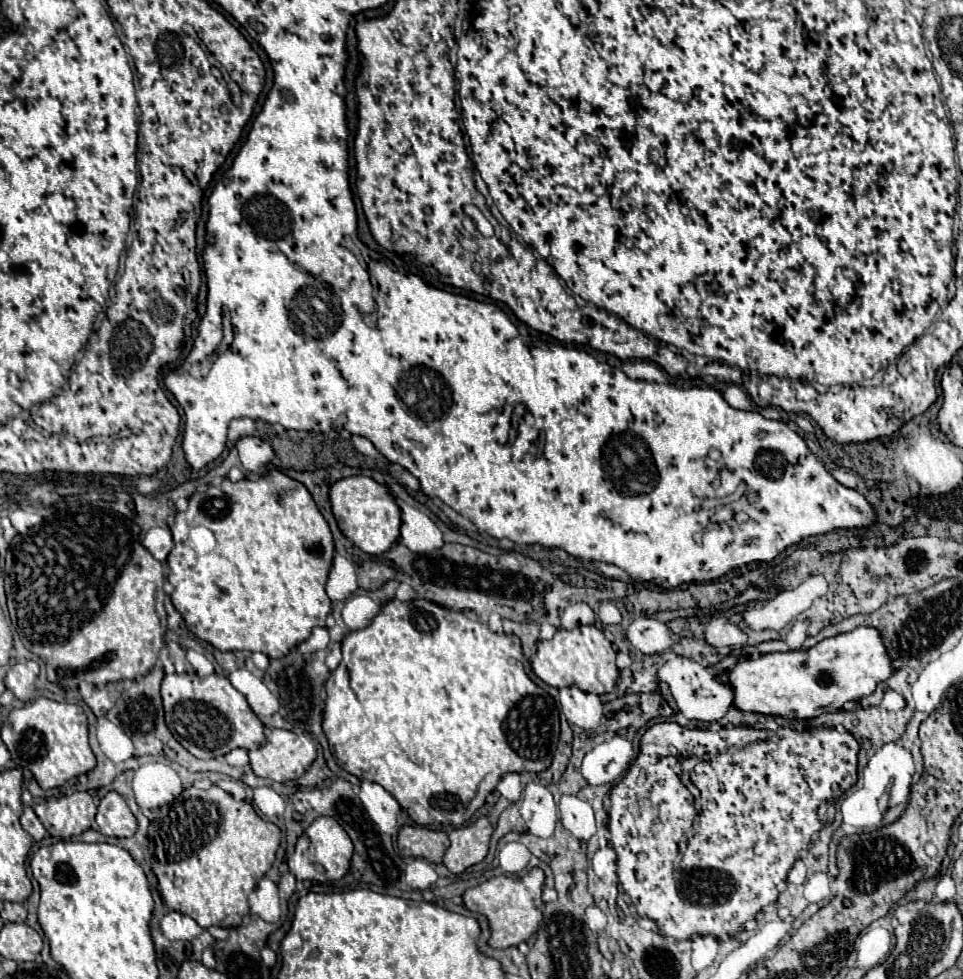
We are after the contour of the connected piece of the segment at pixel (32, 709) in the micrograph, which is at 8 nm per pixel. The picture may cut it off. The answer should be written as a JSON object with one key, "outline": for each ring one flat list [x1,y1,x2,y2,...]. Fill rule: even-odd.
{"outline":[[37,698,23,708,13,708,1,728,1,738,19,768,29,768,43,790,57,788,69,778,95,768,95,756,87,742,87,716,81,706]]}

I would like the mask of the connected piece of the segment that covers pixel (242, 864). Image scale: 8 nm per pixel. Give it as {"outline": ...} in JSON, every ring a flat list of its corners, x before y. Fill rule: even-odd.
{"outline":[[213,784,207,790,191,786,183,790,165,812,157,812,149,826,149,842,153,852,151,868,159,880,159,892,167,908,191,916,203,928,233,928,249,916,247,896,273,866,281,830,273,822,263,820,247,800,233,800,231,794]]}

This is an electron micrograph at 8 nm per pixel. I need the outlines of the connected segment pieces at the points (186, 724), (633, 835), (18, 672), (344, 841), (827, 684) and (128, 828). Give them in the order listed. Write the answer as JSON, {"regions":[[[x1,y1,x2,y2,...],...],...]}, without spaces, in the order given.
{"regions":[[[169,674,163,678,161,684,161,696,163,696,163,706,165,706,165,722,173,736,181,742,183,748,187,748,193,756,197,758,219,758,225,756,227,752,235,748,247,748,255,750,265,744,265,734,263,734,263,724,261,720,253,714,249,708,245,696,233,688,227,676,211,674,211,676,197,676,197,674]],[[675,722,669,724,655,724,653,728,643,734,641,744,657,744,657,746,675,746,681,756,697,756,699,764,691,770,691,782,699,788,703,796,703,820,701,826,695,834,687,838,687,848,683,854,679,854,679,844,683,836,687,836,693,828,693,820,697,816,697,810,693,808,693,796,687,792,687,788,681,784,679,774,679,756,657,756,657,754,639,754,633,766,627,770,625,778,617,782,611,790,609,804,607,804,607,814,609,814,609,842,617,854,617,878,623,888,623,892,631,898,631,904,635,906,639,918,651,918,659,924,661,934,669,936,677,942,681,940,691,940,695,936,713,936,717,940,723,938,733,938,743,930,743,924,753,920,761,908,767,904,773,904,779,896,779,884,787,880,787,872,793,868,793,864,801,858,799,854,809,848,811,836,821,832,827,824,833,822,835,818,835,796,837,790,843,794,847,788,851,788,857,782,857,754,859,754,859,742,853,738,851,732,847,730,837,730,837,728,805,728,805,730,795,730,795,728,779,728,777,732,773,730,759,730,751,726,733,726,733,728,719,728,719,730,701,730,701,728,683,728]],[[29,660,25,664,15,664,7,670,5,686,9,688,19,700,29,702,35,696,35,678,39,674,39,664]],[[321,816,309,828,305,828,305,832,299,836,295,852,287,864,297,880,327,882,327,880,339,880,347,874,351,856,353,856,353,844,351,844,347,832,333,818]],[[855,628,853,632,839,634,835,638,827,638,809,650,781,652,781,654,763,654,759,658,739,660,733,670,727,674,727,682,731,682,731,690,735,690,735,708,743,712,761,712,775,714,783,718,817,718,821,714,813,714,813,710,831,706,833,710,841,708,845,702,859,700,861,696,869,696,879,682,887,680,893,674,891,660,887,648,881,642,881,636,875,628]],[[109,792,105,798,101,798,97,824,101,834,115,838,131,838,137,830,137,820,131,814,127,802,115,792]]]}

